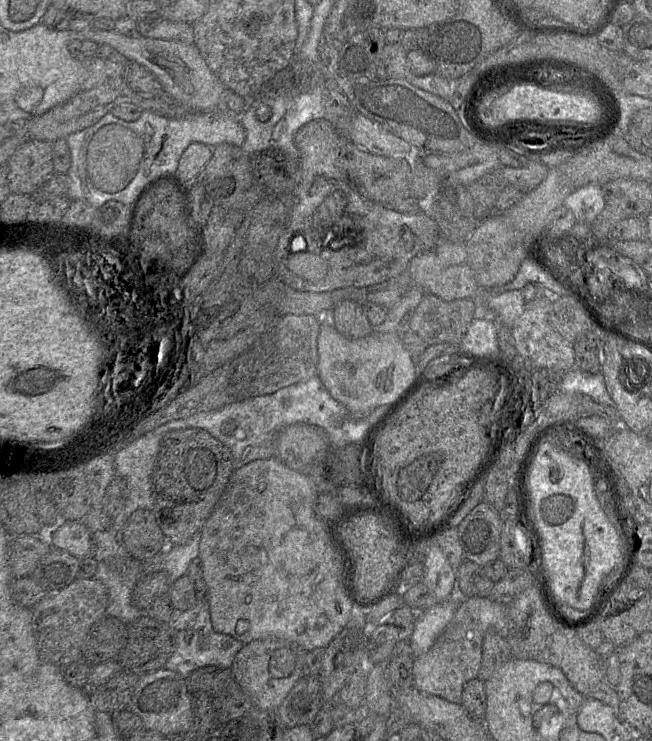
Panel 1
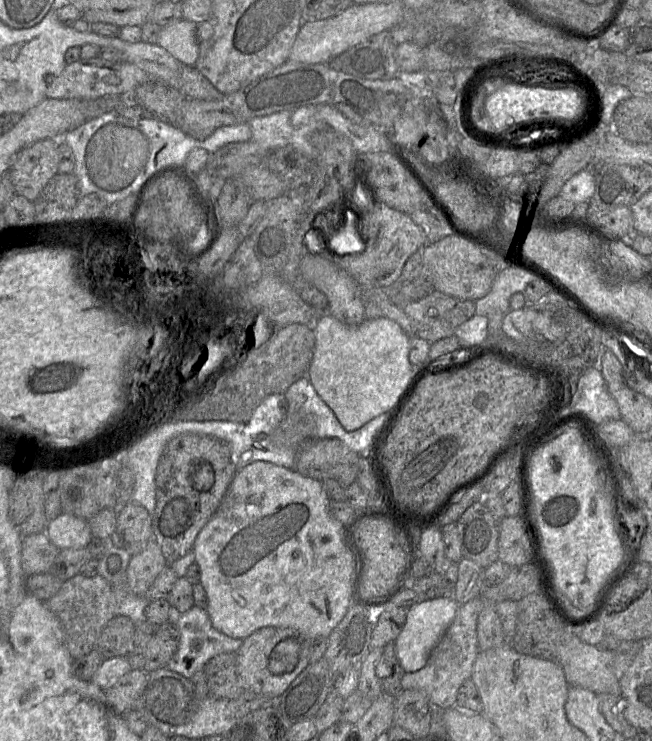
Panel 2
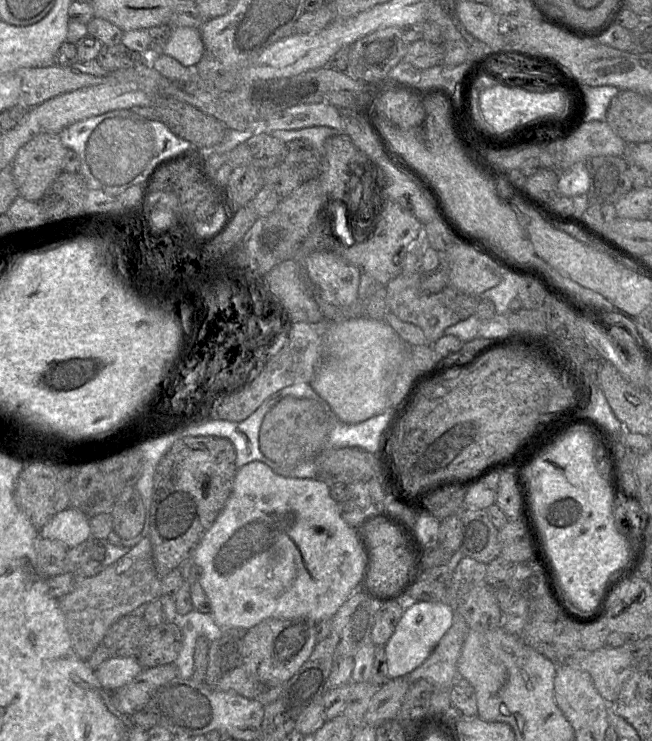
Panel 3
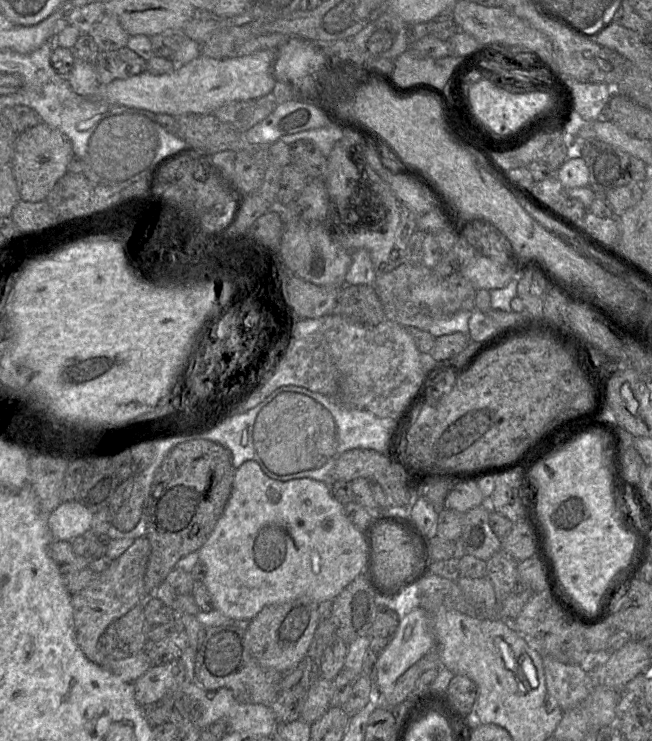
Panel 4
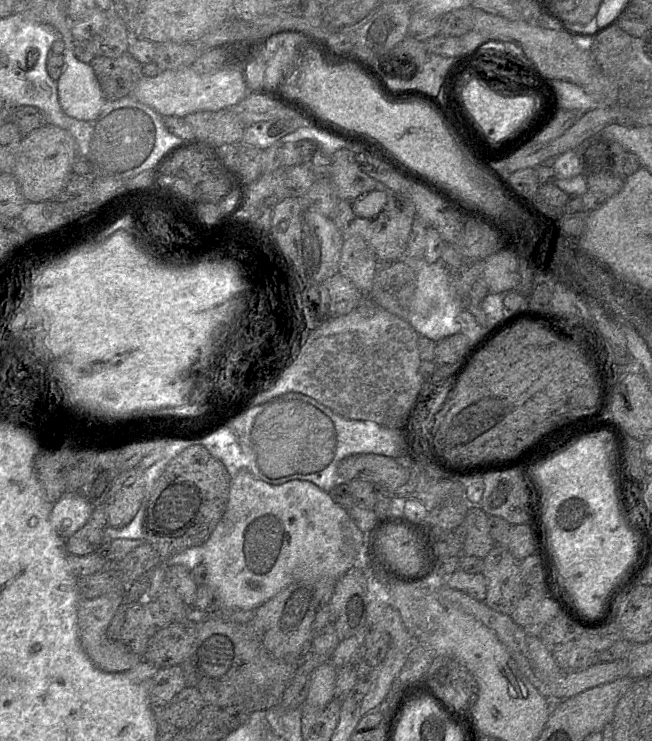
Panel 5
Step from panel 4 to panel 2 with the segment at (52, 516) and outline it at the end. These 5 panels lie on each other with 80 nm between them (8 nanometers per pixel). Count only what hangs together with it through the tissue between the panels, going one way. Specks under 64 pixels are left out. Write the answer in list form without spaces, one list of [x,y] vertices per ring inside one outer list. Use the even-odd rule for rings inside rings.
[[[69,513],[49,520],[45,534],[60,550],[86,548],[92,537],[88,521]]]

